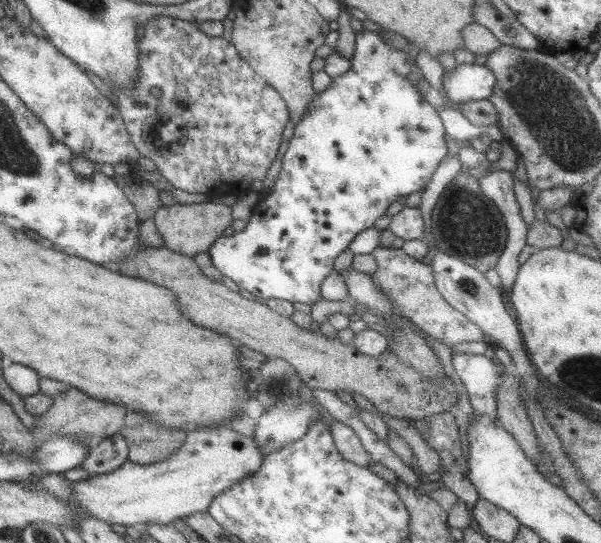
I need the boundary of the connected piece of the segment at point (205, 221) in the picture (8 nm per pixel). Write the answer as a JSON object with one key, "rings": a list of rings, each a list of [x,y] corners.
{"rings":[[[202,202],[201,204],[172,204],[160,206],[154,213],[153,219],[156,230],[159,232],[163,246],[174,252],[193,257],[206,252],[208,246],[222,234],[222,231],[231,222],[231,207],[224,204]]]}

